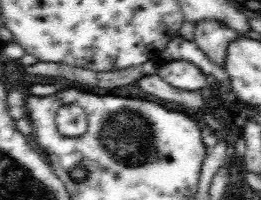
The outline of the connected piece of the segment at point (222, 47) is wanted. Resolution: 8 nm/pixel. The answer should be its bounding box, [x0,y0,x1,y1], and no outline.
[195,20,241,68]

